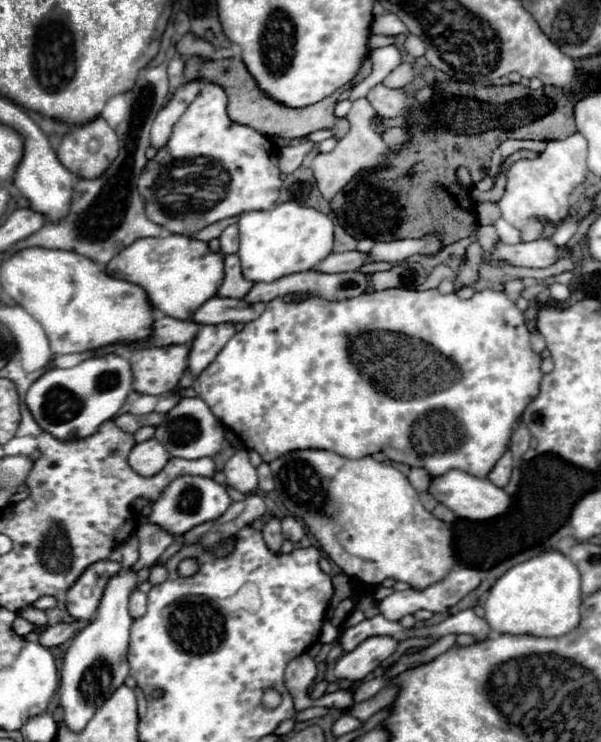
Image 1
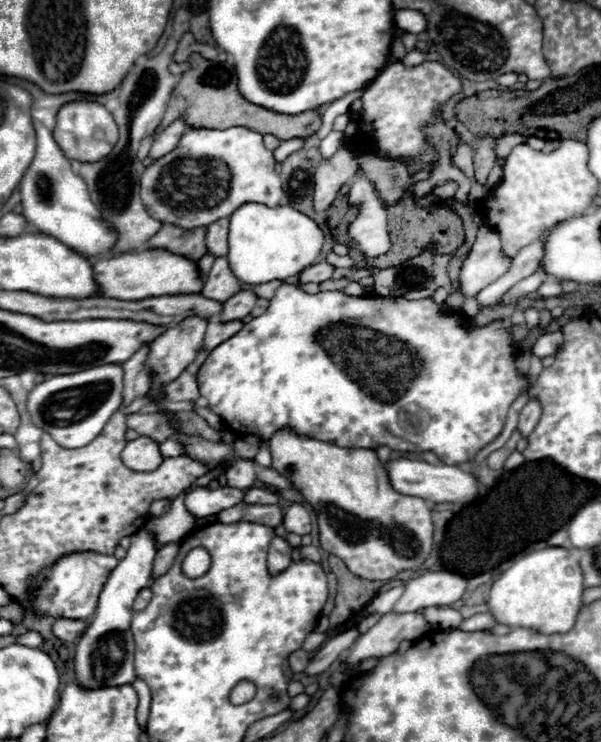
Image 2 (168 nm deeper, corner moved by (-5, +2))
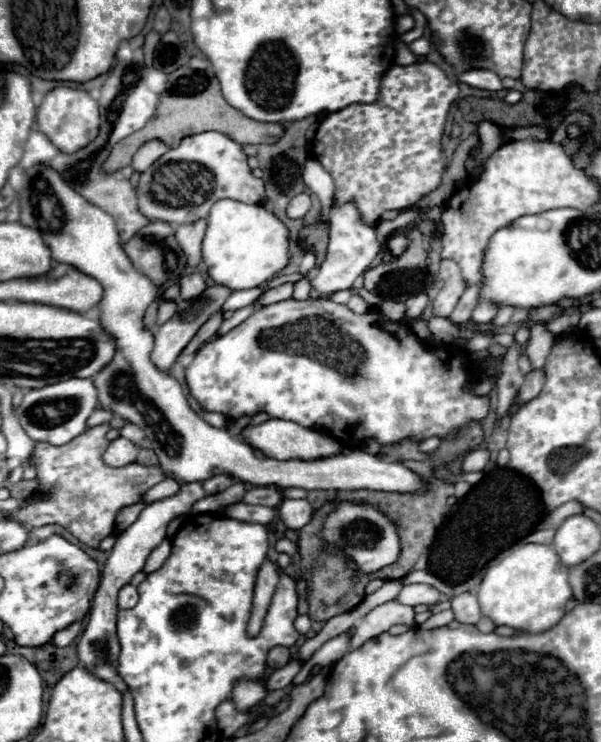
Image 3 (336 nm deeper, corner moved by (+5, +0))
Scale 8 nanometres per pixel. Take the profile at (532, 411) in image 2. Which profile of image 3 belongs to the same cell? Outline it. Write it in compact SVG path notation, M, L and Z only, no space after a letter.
M544 369L530 371L530 373L524 377L524 383L522 383L520 391L518 391L518 405L534 399L534 397L540 393L540 389L542 389L544 379L546 379L546 377L544 377Z

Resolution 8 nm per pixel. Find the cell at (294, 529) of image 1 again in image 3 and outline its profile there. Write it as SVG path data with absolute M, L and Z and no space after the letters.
M284 499L278 507L278 515L288 529L302 529L312 519L312 511L306 499Z

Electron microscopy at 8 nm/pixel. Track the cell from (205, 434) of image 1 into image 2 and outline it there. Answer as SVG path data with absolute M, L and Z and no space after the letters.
M172 435L164 443L160 443L160 451L164 457L178 457L184 453L184 445L180 445L180 439Z

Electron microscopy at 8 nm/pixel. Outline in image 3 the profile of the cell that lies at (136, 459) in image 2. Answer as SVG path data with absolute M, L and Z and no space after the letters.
M118 437L118 439L110 441L108 449L102 455L102 461L110 467L124 467L136 459L136 453L138 453L136 445L132 445L124 437Z

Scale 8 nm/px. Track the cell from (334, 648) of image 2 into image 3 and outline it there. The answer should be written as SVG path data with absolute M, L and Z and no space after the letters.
M292 661L292 663L288 663L286 667L280 667L280 669L276 669L274 673L270 673L270 675L264 679L266 691L272 693L272 691L276 691L276 689L288 687L290 681L292 681L292 677L300 671L300 667L302 667L300 661Z

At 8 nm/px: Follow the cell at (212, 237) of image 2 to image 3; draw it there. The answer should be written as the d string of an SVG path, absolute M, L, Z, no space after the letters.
M198 219L194 223L184 223L176 227L178 245L182 247L190 265L198 265L202 261L200 247L202 247L204 233L206 233L206 219Z

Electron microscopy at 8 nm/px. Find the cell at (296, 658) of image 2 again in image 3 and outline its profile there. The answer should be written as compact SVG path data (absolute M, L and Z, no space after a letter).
M272 647L268 651L268 659L266 659L266 665L270 669L278 669L278 667L284 667L290 659L290 651L288 647Z

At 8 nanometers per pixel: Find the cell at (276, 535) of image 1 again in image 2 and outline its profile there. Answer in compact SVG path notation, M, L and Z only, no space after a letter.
M274 537L268 549L268 569L272 575L284 571L292 561L292 547L284 537Z

